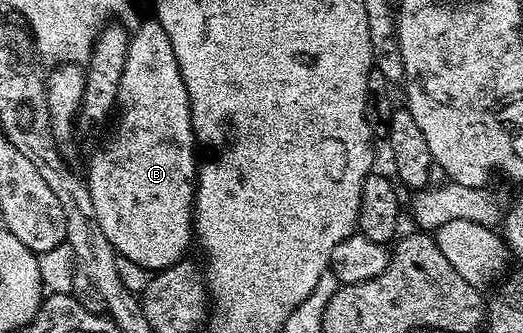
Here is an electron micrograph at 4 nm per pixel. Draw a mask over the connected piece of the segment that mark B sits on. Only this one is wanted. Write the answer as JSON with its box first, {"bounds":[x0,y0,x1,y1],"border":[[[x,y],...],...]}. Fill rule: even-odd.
{"bounds":[84,18,200,273],"border":[[[149,18],[138,29],[133,29],[128,54],[124,62],[124,70],[120,76],[120,86],[118,87],[118,102],[116,105],[117,115],[122,115],[118,120],[118,129],[110,136],[110,141],[103,148],[98,148],[94,152],[94,157],[90,160],[90,169],[84,173],[86,189],[90,191],[92,198],[92,210],[94,211],[94,221],[98,223],[102,237],[114,248],[119,257],[131,259],[132,262],[151,273],[161,272],[163,268],[170,268],[177,264],[179,260],[187,255],[186,252],[192,248],[194,240],[194,187],[198,184],[198,166],[200,163],[199,153],[196,151],[196,141],[194,139],[194,127],[190,117],[190,99],[188,90],[184,86],[184,78],[180,74],[180,66],[176,62],[176,54],[172,50],[172,38],[168,38],[168,33],[164,31],[164,26],[156,18]]]}

